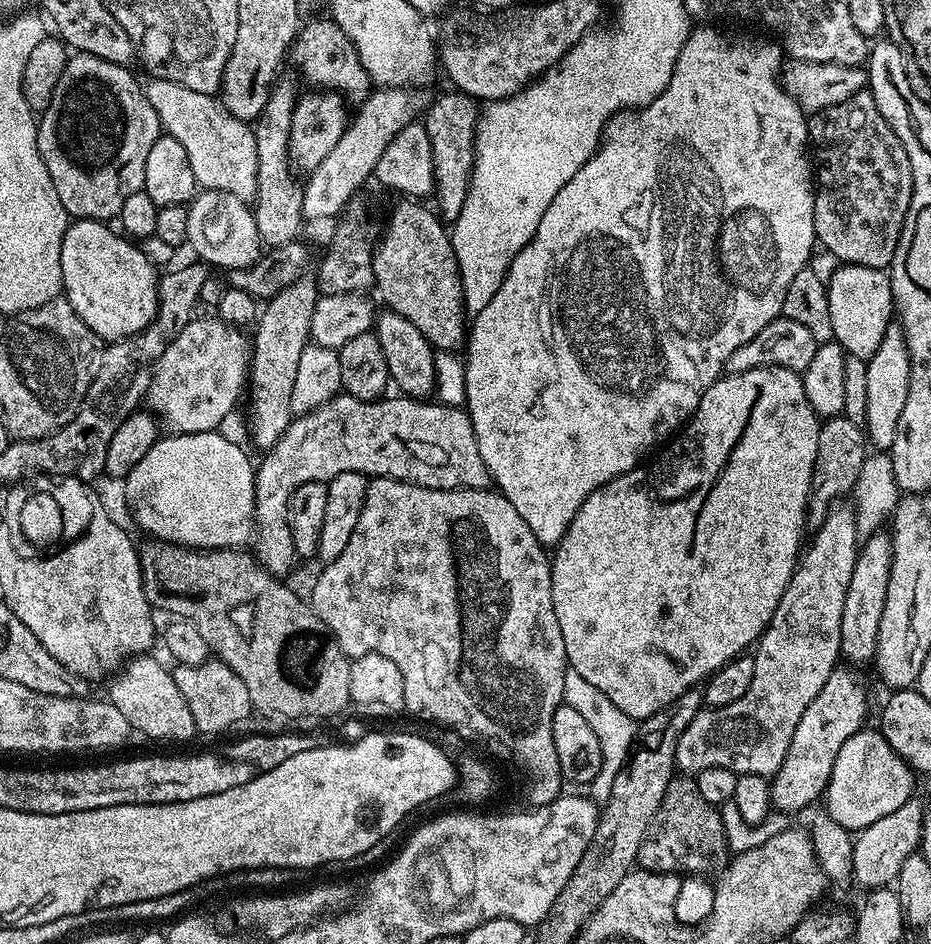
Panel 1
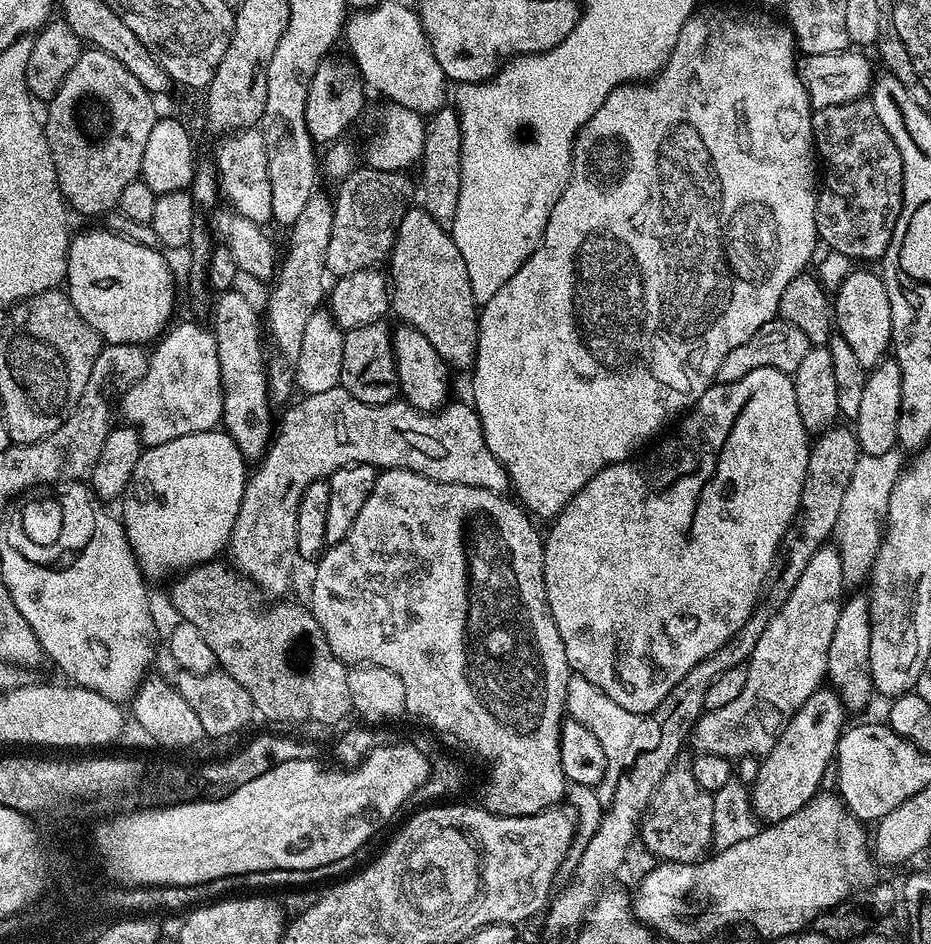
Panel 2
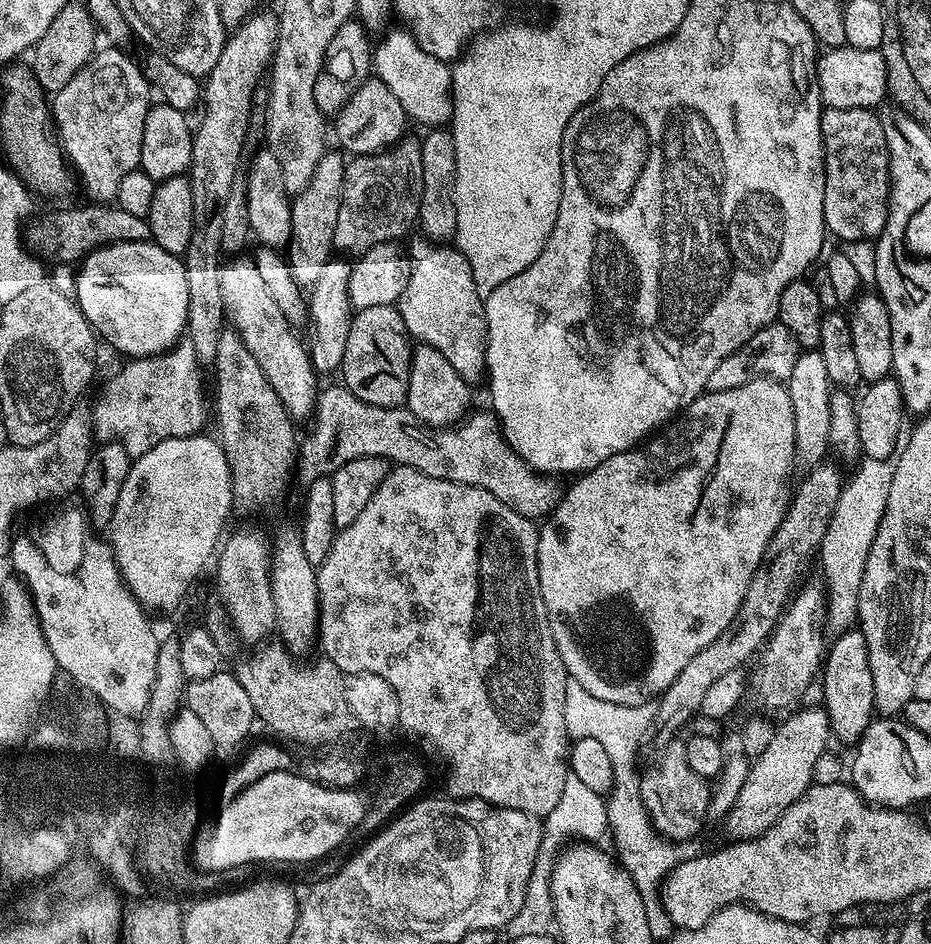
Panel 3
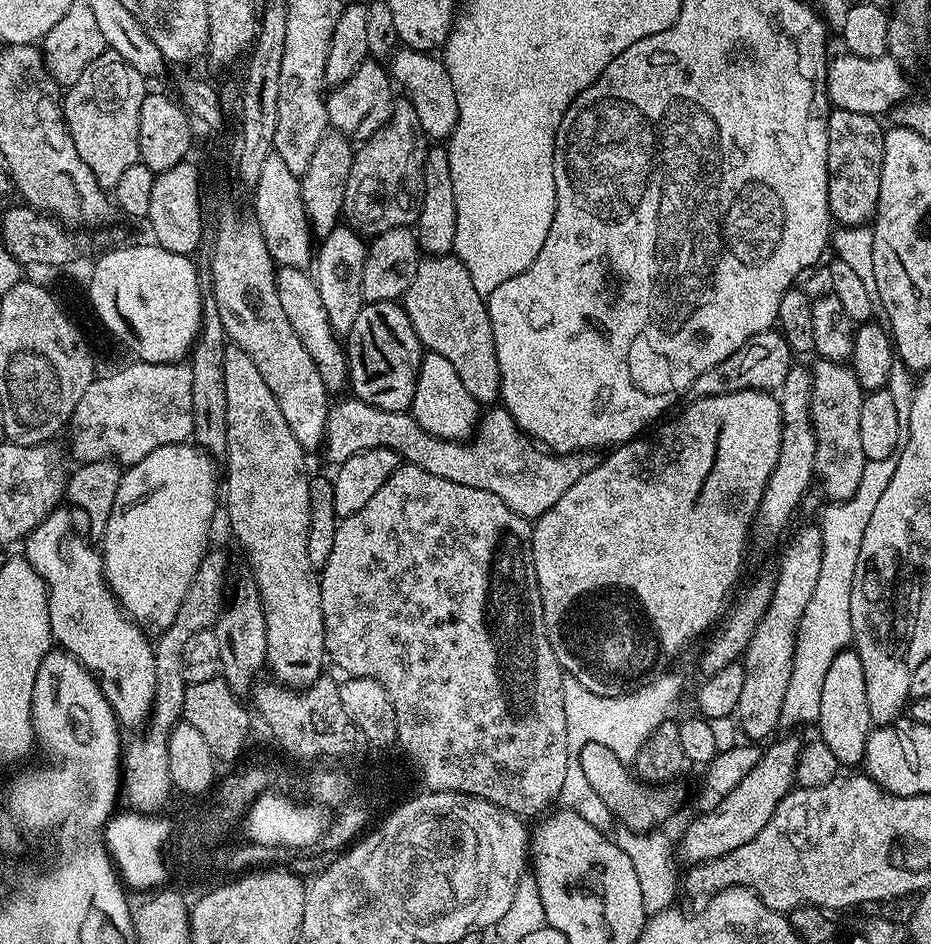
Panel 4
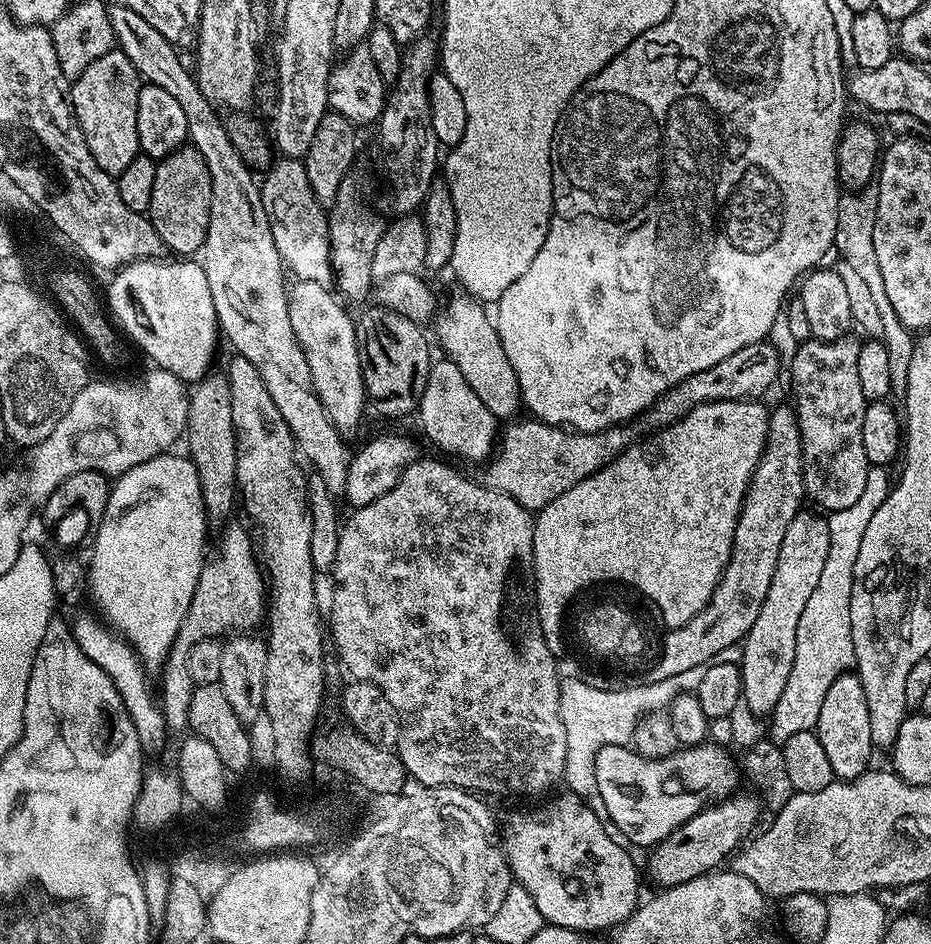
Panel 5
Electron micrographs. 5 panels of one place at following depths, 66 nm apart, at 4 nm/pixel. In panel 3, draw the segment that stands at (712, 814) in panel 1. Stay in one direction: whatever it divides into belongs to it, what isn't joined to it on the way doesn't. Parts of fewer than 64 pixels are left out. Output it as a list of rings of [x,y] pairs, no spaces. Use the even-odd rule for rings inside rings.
[[[673,738],[663,745],[661,752],[664,753],[645,772],[643,769],[638,798],[644,804],[652,826],[664,839],[675,842],[699,837],[703,833],[708,807],[714,804],[713,789],[712,792],[708,789],[709,781],[705,777],[690,770],[683,739]]]

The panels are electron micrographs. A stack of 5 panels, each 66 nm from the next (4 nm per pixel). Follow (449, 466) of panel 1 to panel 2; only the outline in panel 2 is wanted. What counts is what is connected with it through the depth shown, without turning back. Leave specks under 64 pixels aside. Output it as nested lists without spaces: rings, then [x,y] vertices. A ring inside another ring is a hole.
[[[339,386],[300,399],[304,400],[297,399],[284,421],[279,421],[272,443],[255,465],[256,472],[254,468],[249,475],[226,549],[231,567],[252,581],[265,597],[283,597],[292,584],[298,565],[298,506],[306,486],[315,480],[327,480],[340,468],[351,464],[372,464],[378,470],[405,468],[443,484],[474,486],[501,494],[509,491],[508,472],[490,454],[482,422],[471,403],[452,402],[438,412],[420,412],[406,402],[358,402],[354,394]]]

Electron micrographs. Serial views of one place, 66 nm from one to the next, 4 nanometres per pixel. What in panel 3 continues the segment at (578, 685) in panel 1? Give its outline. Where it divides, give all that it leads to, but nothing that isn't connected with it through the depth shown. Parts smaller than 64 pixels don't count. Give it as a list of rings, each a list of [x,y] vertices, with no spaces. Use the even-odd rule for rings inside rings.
[[[569,679],[566,682],[566,730],[568,735],[573,741],[582,738],[595,738],[602,746],[602,750],[606,750],[606,758],[610,758],[610,766],[612,767],[615,791],[620,791],[624,795],[625,801],[635,800],[640,795],[638,768],[636,772],[636,751],[640,748],[640,739],[647,734],[648,727],[650,732],[653,724],[654,708],[651,703],[622,706],[619,699],[603,701],[602,698],[594,698],[594,694],[590,694],[585,688],[578,686],[578,682]]]

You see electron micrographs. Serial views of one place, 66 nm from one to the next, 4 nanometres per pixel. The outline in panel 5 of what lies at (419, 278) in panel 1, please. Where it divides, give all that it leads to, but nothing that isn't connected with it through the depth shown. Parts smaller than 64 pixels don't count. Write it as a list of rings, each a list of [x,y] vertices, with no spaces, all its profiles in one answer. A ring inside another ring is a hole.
[[[459,295],[450,297],[444,313],[442,308],[435,317],[436,340],[444,351],[441,353],[462,370],[462,378],[466,378],[474,394],[482,398],[482,406],[501,413],[521,411],[520,382],[514,374],[514,366],[510,366],[510,358],[506,358],[506,350],[502,350],[493,317],[484,313],[485,305],[476,297]]]

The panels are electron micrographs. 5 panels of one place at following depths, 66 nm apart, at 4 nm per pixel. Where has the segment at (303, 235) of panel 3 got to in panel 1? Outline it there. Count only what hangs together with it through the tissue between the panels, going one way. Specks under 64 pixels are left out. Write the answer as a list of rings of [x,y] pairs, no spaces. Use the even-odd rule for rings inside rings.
[[[308,279],[295,280],[266,301],[255,325],[256,337],[253,335],[250,340],[252,421],[248,428],[260,450],[273,448],[294,419],[290,394],[294,394],[294,377],[298,374],[302,350],[310,344],[310,322],[314,318],[314,306],[318,299],[317,281]]]

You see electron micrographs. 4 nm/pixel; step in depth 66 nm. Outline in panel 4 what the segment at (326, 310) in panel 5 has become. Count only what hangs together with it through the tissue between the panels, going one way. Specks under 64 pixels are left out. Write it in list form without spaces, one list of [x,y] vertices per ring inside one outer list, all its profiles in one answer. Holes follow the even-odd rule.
[[[281,267],[276,272],[276,286],[279,301],[286,312],[294,334],[301,339],[302,345],[314,360],[314,366],[322,376],[322,382],[329,390],[345,387],[348,375],[348,357],[341,337],[330,326],[330,318],[326,318],[326,306],[322,306],[322,298],[316,289],[315,279],[307,276],[307,271],[298,268]]]

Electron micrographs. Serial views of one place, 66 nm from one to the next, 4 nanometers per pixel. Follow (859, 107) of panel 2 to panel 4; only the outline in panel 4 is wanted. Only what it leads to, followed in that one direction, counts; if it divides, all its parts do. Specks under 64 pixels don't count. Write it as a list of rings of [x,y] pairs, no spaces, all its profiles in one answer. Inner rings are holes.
[[[833,107],[828,113],[828,201],[837,225],[858,228],[876,215],[886,131],[880,123],[875,116],[845,108]]]

